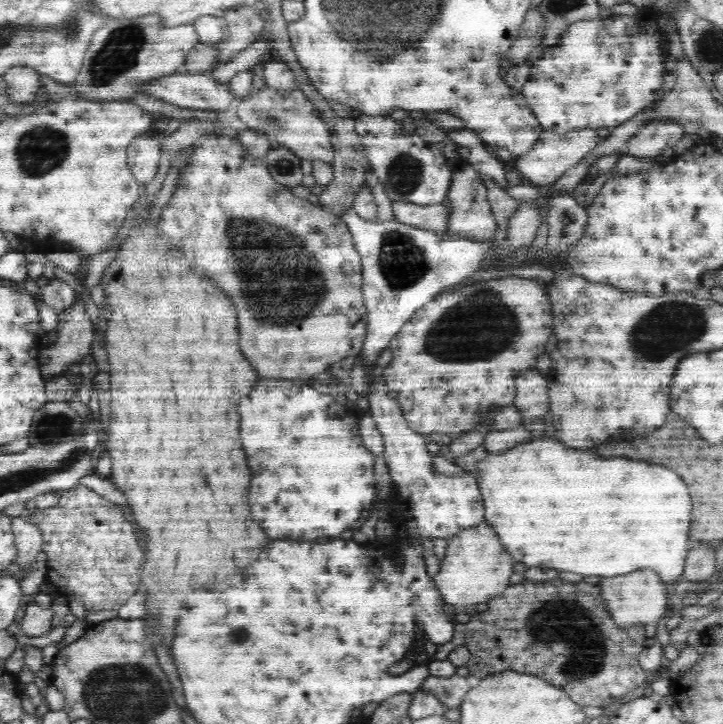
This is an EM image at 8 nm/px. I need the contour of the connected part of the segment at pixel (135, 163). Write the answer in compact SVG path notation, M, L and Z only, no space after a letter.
M143 135L136 136L126 148L127 164L138 182L148 184L154 180L158 172L160 148L158 141Z

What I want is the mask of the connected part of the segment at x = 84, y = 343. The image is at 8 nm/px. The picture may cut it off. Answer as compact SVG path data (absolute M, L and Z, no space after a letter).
M78 294L72 307L58 315L58 336L55 343L44 346L38 357L44 379L56 375L69 376L68 367L88 354L94 340L94 327L84 300Z

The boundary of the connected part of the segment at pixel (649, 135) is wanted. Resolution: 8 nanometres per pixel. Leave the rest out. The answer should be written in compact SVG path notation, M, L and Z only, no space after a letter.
M652 119L628 140L625 151L638 158L656 157L684 136L684 127L674 119Z

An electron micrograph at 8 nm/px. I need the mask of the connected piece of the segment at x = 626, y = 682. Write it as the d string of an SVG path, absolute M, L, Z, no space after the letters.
M562 580L528 582L510 585L486 603L488 610L479 614L476 612L477 615L470 616L470 621L465 624L464 646L471 654L465 666L470 675L483 679L510 670L537 675L561 687L580 707L606 706L614 698L620 698L645 684L646 670L638 662L638 654L649 643L644 624L616 625L605 606L605 599L601 597L601 588L584 582L570 584Z

